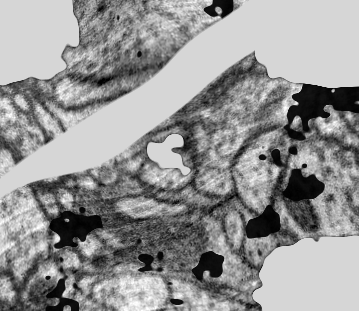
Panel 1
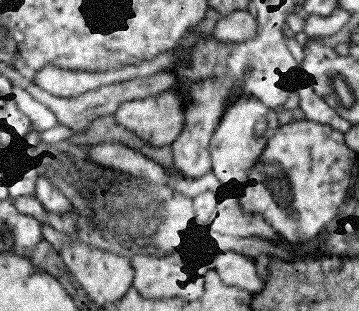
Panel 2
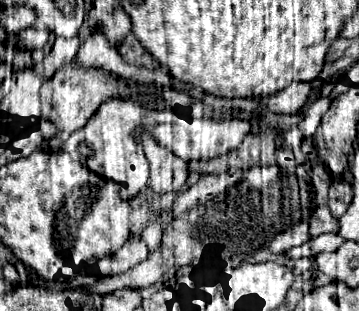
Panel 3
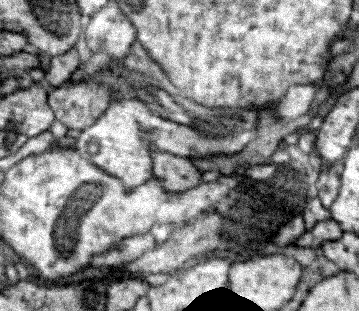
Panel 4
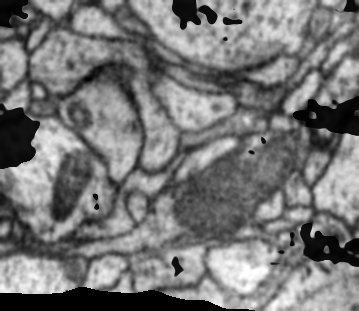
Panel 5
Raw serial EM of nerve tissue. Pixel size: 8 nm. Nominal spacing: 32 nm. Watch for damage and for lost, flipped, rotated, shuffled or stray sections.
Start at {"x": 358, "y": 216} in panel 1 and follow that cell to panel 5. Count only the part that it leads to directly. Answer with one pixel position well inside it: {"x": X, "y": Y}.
{"x": 51, "y": 176}

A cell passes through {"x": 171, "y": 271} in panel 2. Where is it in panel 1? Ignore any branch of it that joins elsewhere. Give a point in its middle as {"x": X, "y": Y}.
{"x": 205, "y": 307}

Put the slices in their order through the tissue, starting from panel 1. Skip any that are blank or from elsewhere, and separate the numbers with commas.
1, 2, 5, 3, 4

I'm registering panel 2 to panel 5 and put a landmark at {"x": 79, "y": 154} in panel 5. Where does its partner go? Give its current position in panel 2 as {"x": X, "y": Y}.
{"x": 266, "y": 159}

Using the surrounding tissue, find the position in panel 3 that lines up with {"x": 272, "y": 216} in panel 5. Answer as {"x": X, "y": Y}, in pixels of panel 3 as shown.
{"x": 292, "y": 243}

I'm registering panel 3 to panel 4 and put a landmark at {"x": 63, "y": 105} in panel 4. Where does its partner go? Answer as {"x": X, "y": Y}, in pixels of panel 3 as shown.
{"x": 54, "y": 98}

